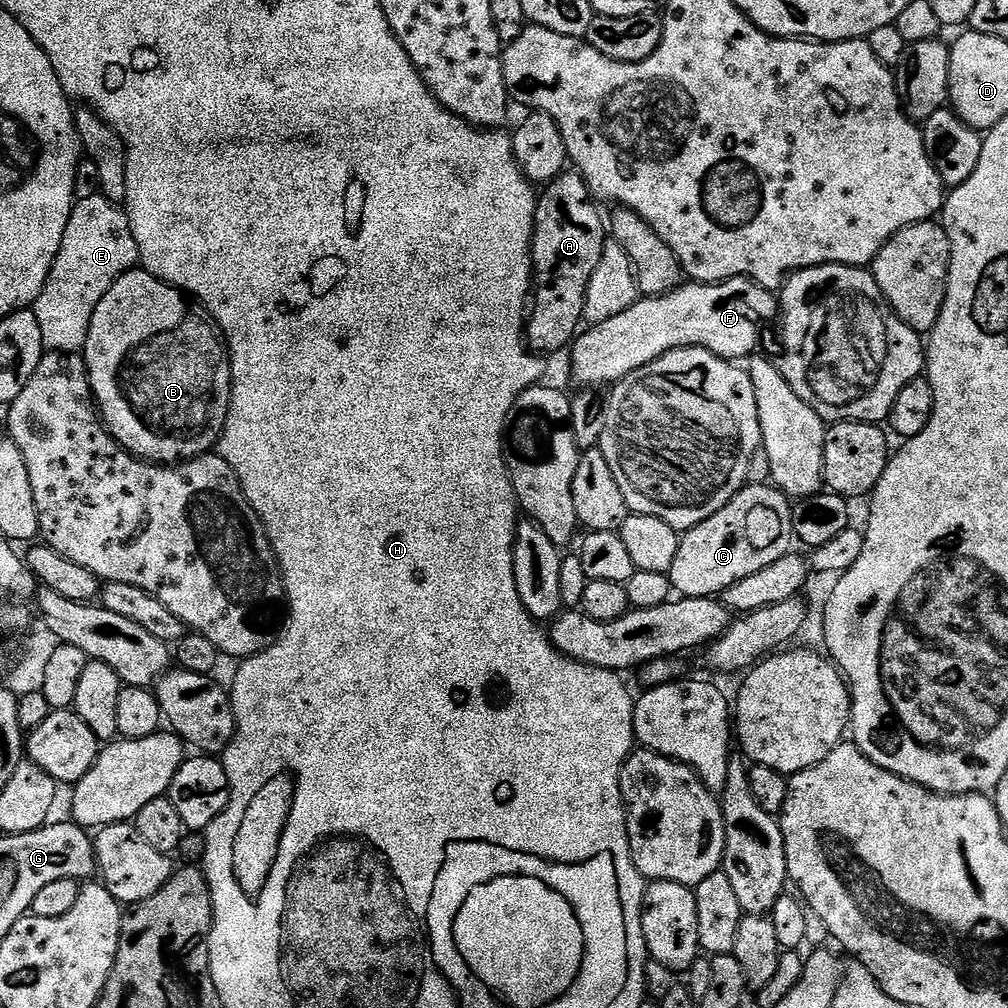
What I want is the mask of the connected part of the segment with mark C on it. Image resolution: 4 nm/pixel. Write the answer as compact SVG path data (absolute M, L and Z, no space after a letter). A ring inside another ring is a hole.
M745 486L722 510L681 535L674 566L666 575L681 597L716 598L734 582L742 582L742 578L750 578L770 562L789 555L791 544L794 537L789 497L775 486Z

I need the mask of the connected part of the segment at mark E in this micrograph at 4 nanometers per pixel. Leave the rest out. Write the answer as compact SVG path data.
M98 194L94 198L76 200L72 206L70 222L66 222L66 234L62 238L62 246L58 250L58 258L46 278L46 286L42 286L42 294L38 294L34 311L38 318L38 327L42 329L42 342L48 352L79 353L86 346L86 338L90 330L90 322L94 318L94 310L98 310L98 302L114 286L119 276L124 276L137 267L140 255L138 242L134 242L134 234L130 230L127 211L119 203Z

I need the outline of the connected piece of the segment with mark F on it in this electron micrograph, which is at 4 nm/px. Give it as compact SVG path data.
M735 276L732 280L722 280L718 284L684 282L665 296L637 299L636 304L630 306L630 310L622 310L618 318L610 318L610 322L593 324L587 330L581 331L570 348L572 376L580 383L580 386L600 386L596 384L615 386L634 370L679 348L704 348L726 361L740 362L740 359L743 361L757 351L756 343L760 340L760 324L766 323L767 320L775 321L777 316L777 297L751 278Z

